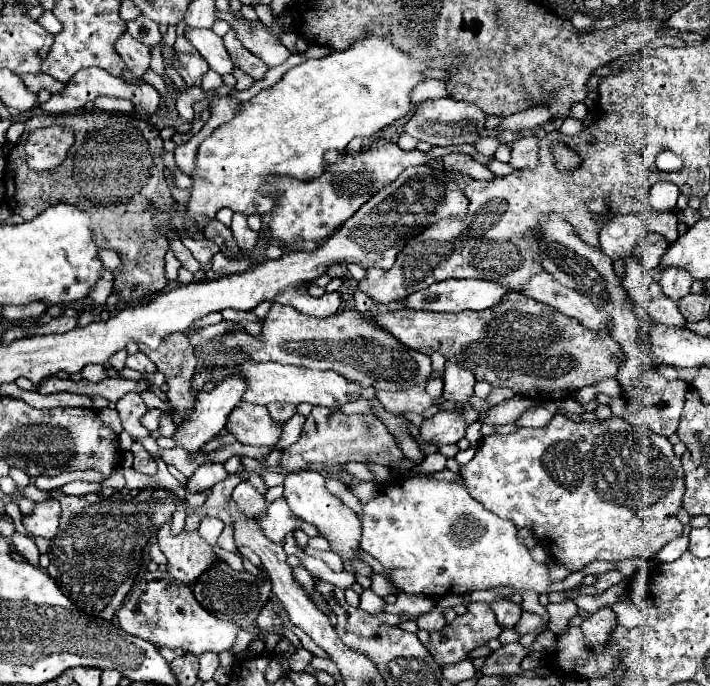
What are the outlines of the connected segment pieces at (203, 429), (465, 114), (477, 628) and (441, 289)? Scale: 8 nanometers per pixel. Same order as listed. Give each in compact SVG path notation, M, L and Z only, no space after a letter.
M229 377L229 379L223 379L221 383L215 385L213 391L205 393L205 391L199 391L197 395L197 403L195 403L195 413L189 415L189 421L185 421L181 427L177 427L173 439L175 439L175 445L189 451L189 453L197 453L201 451L201 447L205 443L209 443L211 439L215 439L223 427L225 427L225 419L227 415L241 403L241 397L245 393L245 381L241 377Z
M453 97L423 101L415 115L405 123L405 133L413 135L419 141L427 141L429 145L461 145L461 143L475 143L481 139L481 133L485 131L485 113L467 101L457 101Z
M467 603L467 612L465 615L457 615L455 621L451 625L445 625L441 631L433 631L429 633L429 653L435 657L435 661L445 667L445 665L455 665L463 659L469 657L469 653L481 645L485 645L487 641L499 637L499 633L503 631L503 627L497 625L497 619L493 615L493 609L487 603Z
M445 279L405 297L403 305L405 309L435 313L459 313L465 309L483 311L501 301L505 291L505 287L493 285L493 281Z

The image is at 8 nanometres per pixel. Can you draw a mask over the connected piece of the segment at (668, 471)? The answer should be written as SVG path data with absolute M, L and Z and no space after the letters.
M555 415L549 425L539 427L539 429L521 429L515 431L513 435L489 435L481 441L481 445L477 447L475 457L461 467L461 477L465 479L467 491L489 511L493 511L495 515L513 521L517 529L527 527L535 533L535 537L539 539L541 545L547 545L549 551L553 553L555 561L565 565L569 571L581 571L587 563L591 561L621 561L621 559L631 559L631 557L643 557L643 559L651 559L655 557L655 553L665 547L669 541L673 541L675 537L681 535L683 525L677 519L677 513L681 509L681 499L685 493L685 477L683 477L683 467L681 467L681 459L675 457L673 453L673 445L669 443L669 439L653 433L651 429L645 427L633 427L627 421L623 421L621 417L611 417L605 421L573 421L565 415Z

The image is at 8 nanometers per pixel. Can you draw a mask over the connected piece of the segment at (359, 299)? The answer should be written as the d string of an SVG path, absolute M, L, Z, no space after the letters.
M359 289L355 291L355 309L359 311L359 313L365 313L365 315L369 315L369 309L371 309L371 305L375 305L373 301L371 301L371 297L365 297Z

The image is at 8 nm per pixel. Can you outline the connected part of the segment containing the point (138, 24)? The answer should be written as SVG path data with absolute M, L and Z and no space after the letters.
M139 17L135 21L129 21L127 33L131 33L131 37L135 37L137 41L143 41L147 47L155 47L161 43L159 25L155 21L149 21L149 17Z

